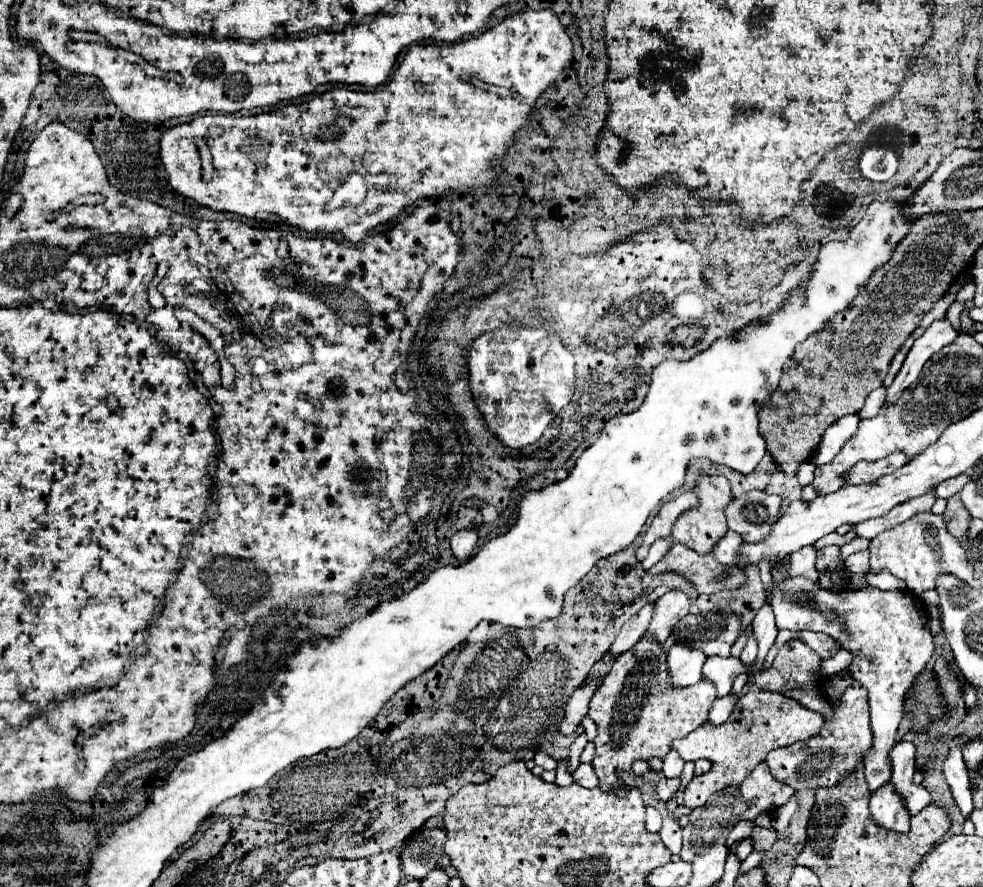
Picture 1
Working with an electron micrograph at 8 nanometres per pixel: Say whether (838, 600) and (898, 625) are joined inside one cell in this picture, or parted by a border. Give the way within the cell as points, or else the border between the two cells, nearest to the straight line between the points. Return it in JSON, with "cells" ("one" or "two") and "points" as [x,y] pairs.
{"cells":"one","points":[[872,615],[890,621]]}

